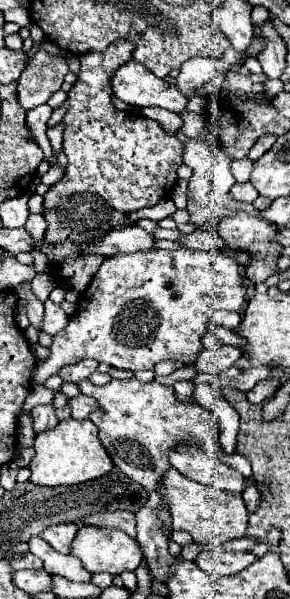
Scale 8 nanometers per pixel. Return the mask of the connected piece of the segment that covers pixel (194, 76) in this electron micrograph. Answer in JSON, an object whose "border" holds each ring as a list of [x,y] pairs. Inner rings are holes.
{"border":[[[232,47],[220,57],[220,59],[204,59],[204,57],[194,57],[188,59],[182,67],[180,73],[176,77],[176,89],[184,95],[184,97],[194,97],[196,91],[200,87],[204,87],[210,79],[214,79],[220,73],[228,73],[234,71],[236,67],[240,67],[244,63],[244,59],[240,59],[240,55],[236,55],[236,51],[232,51]]]}

